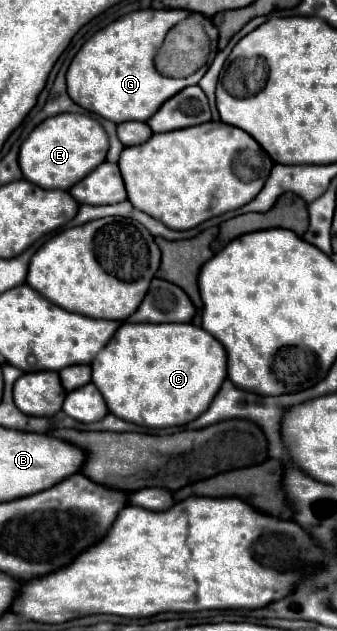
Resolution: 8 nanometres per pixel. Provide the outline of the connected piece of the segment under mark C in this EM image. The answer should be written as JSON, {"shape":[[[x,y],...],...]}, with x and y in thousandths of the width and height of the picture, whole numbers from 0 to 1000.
{"shape":[[[365,510],[323,545],[282,564],[276,609],[347,662],[436,675],[543,675],[591,662],[674,599],[662,548],[573,513],[383,513]]]}

